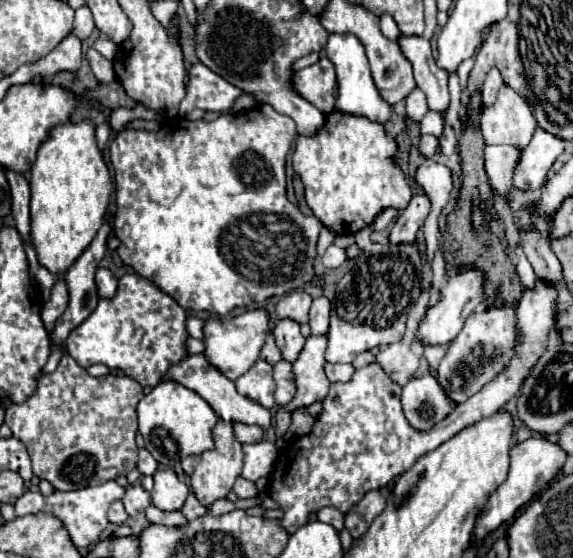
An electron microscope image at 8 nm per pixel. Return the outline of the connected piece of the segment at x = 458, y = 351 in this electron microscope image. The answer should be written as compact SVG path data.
M510 305L504 307L490 307L472 313L462 331L458 333L456 341L448 347L446 357L438 367L438 383L444 387L446 395L454 403L464 403L470 395L478 393L498 371L506 367L506 363L514 355L516 343L516 311Z

